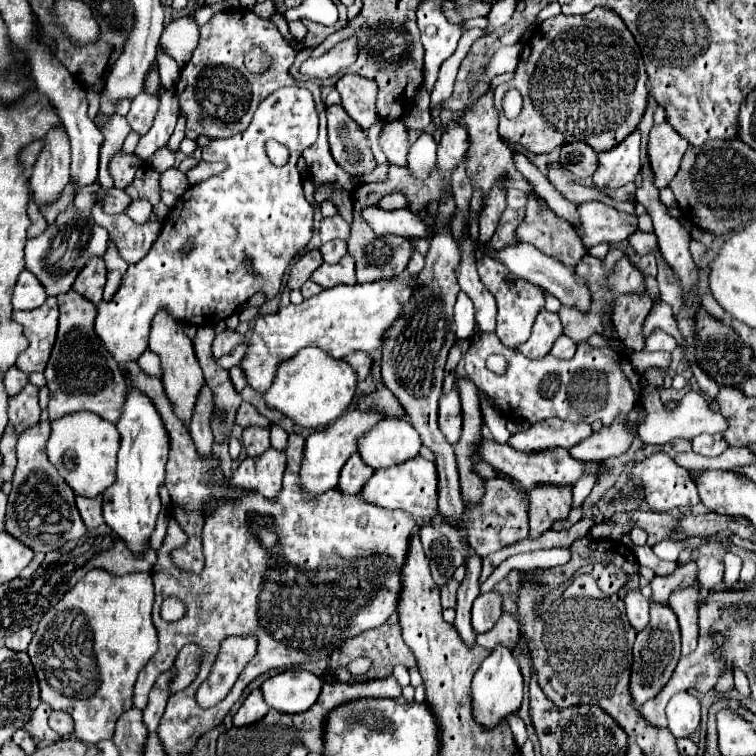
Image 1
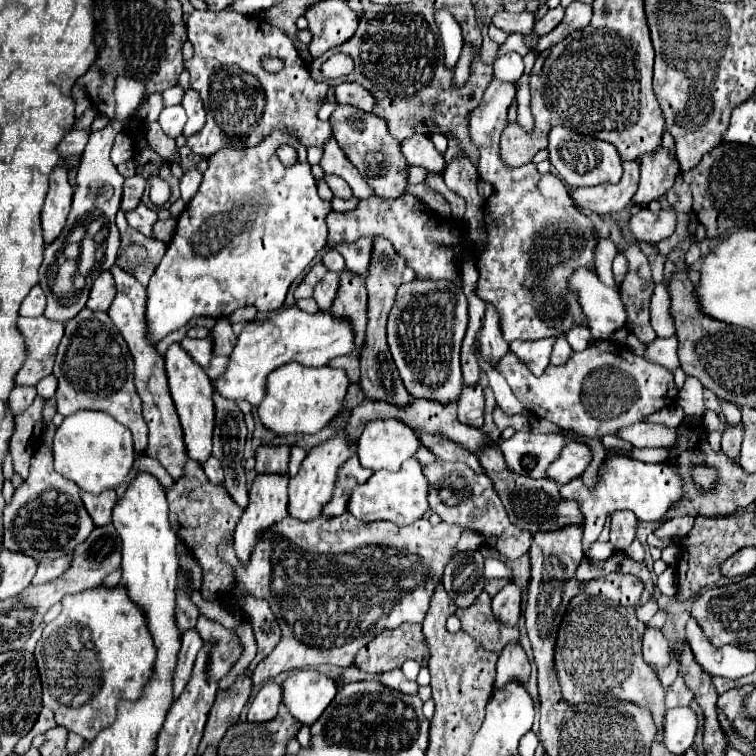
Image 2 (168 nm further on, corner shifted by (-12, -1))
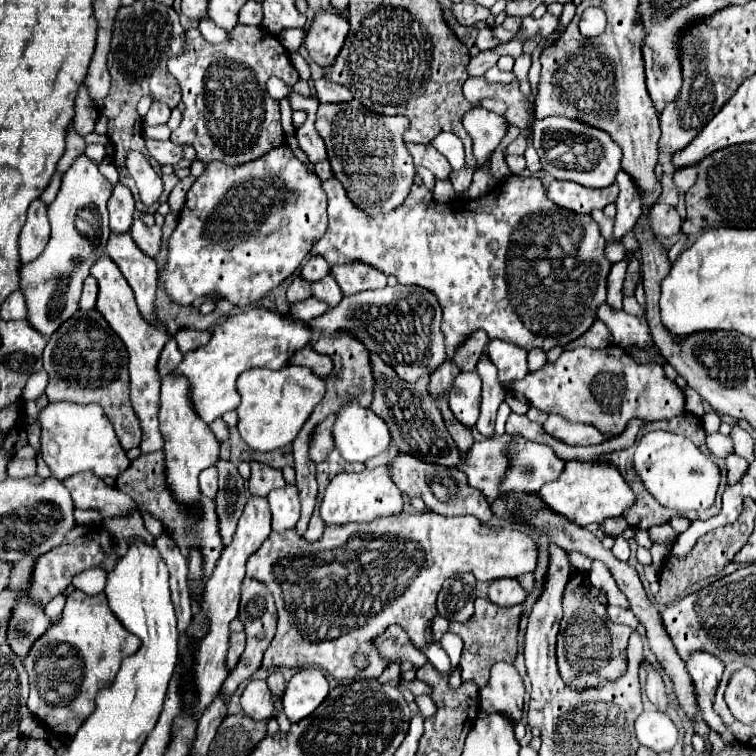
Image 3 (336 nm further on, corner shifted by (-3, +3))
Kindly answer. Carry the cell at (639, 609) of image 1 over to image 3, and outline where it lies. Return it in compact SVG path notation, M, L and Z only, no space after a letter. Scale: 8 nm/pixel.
M647 663L647 683L645 683L645 693L651 699L651 703L657 703L659 711L667 711L667 695L665 695L665 683L661 675L657 673L655 663Z

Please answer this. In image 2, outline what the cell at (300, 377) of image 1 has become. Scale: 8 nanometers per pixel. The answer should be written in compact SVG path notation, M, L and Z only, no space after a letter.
M288 363L268 375L264 401L258 405L258 417L266 429L278 437L286 435L308 435L320 431L330 423L342 407L348 391L348 377L342 369L334 367L304 367Z

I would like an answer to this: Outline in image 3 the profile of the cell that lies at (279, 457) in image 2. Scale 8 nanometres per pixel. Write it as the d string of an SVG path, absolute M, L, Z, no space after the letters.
M251 463L251 477L249 477L249 491L253 495L267 495L273 489L279 489L285 485L281 469L269 467L265 463Z

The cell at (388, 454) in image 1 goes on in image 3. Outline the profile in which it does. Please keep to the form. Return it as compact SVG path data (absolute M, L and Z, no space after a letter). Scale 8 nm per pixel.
M355 403L337 413L333 437L337 451L349 463L365 463L367 459L385 453L391 445L391 433L385 421L371 409L363 409Z

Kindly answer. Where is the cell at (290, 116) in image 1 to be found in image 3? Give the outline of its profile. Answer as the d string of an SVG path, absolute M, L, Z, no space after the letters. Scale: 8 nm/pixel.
M279 145L277 149L269 149L265 155L261 155L259 159L255 161L249 161L245 165L237 165L237 167L229 167L225 165L223 161L211 161L205 165L205 171L201 177L197 177L197 181L193 183L193 187L187 191L187 201L179 213L179 221L177 221L177 227L169 239L169 245L167 245L167 263L165 267L159 269L159 277L157 281L163 285L163 291L165 295L175 301L177 305L185 307L185 305L191 305L195 299L209 299L209 297L215 297L217 299L227 299L229 303L237 305L237 307L247 307L251 303L257 303L261 301L273 287L281 285L291 273L295 273L295 269L301 265L301 261L305 259L305 255L311 251L311 247L315 245L315 241L319 237L323 237L327 229L327 197L321 189L321 179L311 173L307 169L307 165L303 165L295 155L293 151L289 149L289 145Z

